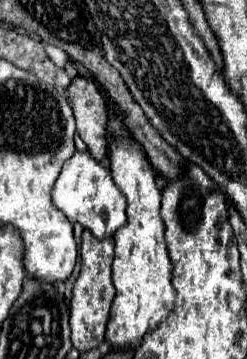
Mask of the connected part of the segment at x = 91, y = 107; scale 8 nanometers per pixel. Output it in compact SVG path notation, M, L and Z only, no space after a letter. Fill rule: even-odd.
M73 76L69 84L69 94L73 98L73 114L77 120L77 134L89 146L95 160L105 162L109 154L107 144L107 110L105 102L93 82Z

